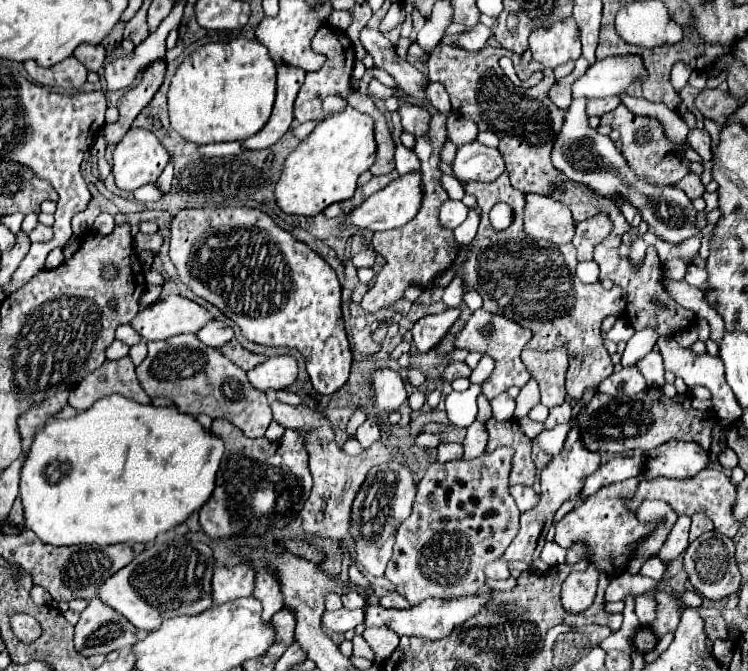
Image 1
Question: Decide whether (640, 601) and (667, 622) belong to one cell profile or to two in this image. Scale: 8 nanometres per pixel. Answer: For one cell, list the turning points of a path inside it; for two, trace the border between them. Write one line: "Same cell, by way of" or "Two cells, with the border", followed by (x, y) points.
Two cells, with the border (652, 594), (653, 598), (655, 599), (655, 602), (657, 603), (656, 618), (653, 622), (652, 627)

